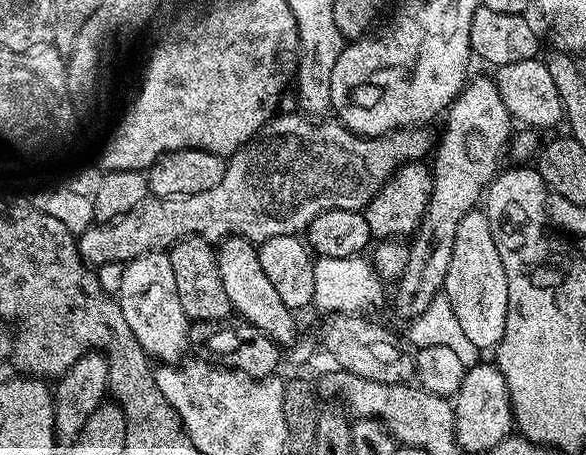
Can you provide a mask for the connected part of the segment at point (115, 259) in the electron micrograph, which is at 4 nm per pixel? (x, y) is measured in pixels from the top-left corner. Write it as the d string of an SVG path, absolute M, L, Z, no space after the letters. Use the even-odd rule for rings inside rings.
M300 115L301 117L285 117L281 122L276 122L278 133L274 137L269 137L262 143L258 149L250 148L240 159L234 160L226 170L226 178L222 185L215 187L211 191L203 191L203 195L193 195L191 197L163 197L160 199L150 199L141 206L140 209L116 220L114 223L94 224L92 227L80 234L77 246L81 252L81 256L86 262L93 267L104 267L106 265L121 265L139 259L148 253L160 253L168 251L174 245L180 244L181 241L188 240L189 237L201 237L203 240L210 243L220 243L228 240L229 237L245 237L246 240L252 243L260 243L267 239L275 239L276 236L291 235L292 237L304 234L308 230L309 225L319 215L323 215L332 209L355 209L358 211L364 210L365 206L369 205L380 189L389 182L389 178L393 176L397 170L402 169L405 165L421 163L426 160L434 152L435 137L428 132L425 127L414 127L411 129L399 129L395 133L388 133L385 137L359 137L357 134L345 128L344 125L336 120L326 120L324 123L318 123L316 120L310 119L308 116Z

